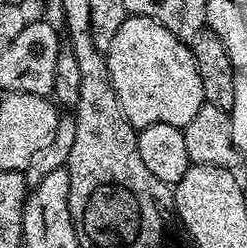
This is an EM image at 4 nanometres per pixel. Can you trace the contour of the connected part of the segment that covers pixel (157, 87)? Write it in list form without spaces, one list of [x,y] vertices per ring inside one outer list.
[[[126,16],[119,31],[115,31],[115,39],[111,39],[107,60],[111,83],[113,90],[117,92],[121,109],[125,112],[125,118],[137,129],[147,127],[151,123],[171,123],[184,127],[191,123],[195,111],[199,111],[199,107],[205,104],[203,83],[199,83],[199,71],[195,67],[195,59],[188,44],[157,21],[146,17]]]

